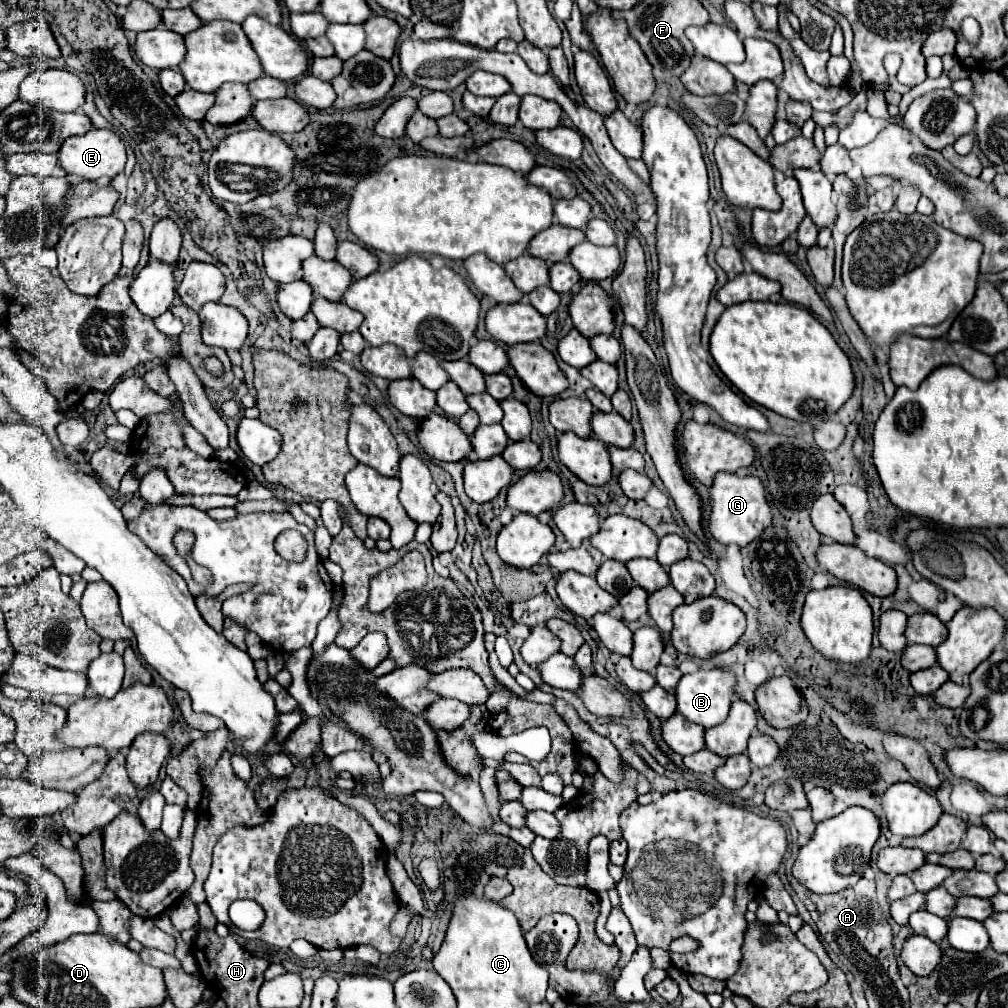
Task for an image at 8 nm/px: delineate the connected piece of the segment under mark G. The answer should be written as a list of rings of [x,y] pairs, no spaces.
[[[718,473],[710,487],[710,517],[708,517],[708,531],[710,535],[722,545],[738,545],[746,547],[754,541],[772,521],[770,505],[766,503],[766,493],[758,477],[746,475],[738,477],[734,473]]]

